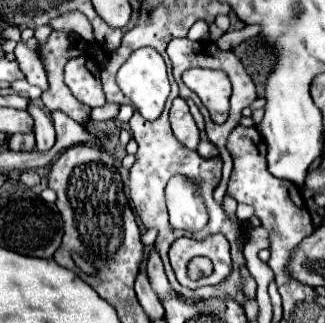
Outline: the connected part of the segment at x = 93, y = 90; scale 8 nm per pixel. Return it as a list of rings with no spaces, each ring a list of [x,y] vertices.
[[[92,57],[70,59],[64,67],[64,83],[68,85],[72,95],[88,107],[102,107],[106,103],[98,67]]]

